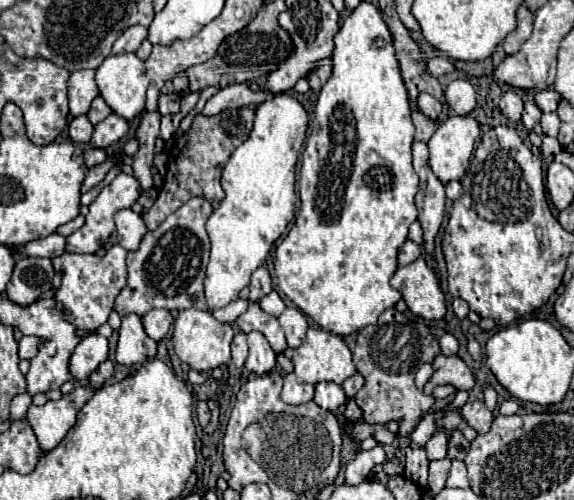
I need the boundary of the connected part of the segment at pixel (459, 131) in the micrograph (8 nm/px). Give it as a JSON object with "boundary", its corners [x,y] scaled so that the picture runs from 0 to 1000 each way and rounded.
{"boundary":[[[817,230],[782,234],[758,258],[754,274],[744,286],[747,334],[772,370],[810,350],[831,274],[834,250]]]}

